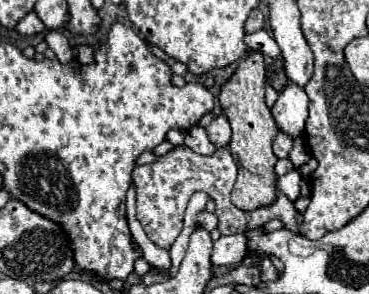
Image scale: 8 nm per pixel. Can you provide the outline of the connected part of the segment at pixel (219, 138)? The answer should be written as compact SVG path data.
M217 116L209 126L207 126L207 134L209 134L209 140L217 146L217 148L223 148L231 142L231 126L229 126L229 120L227 116Z

